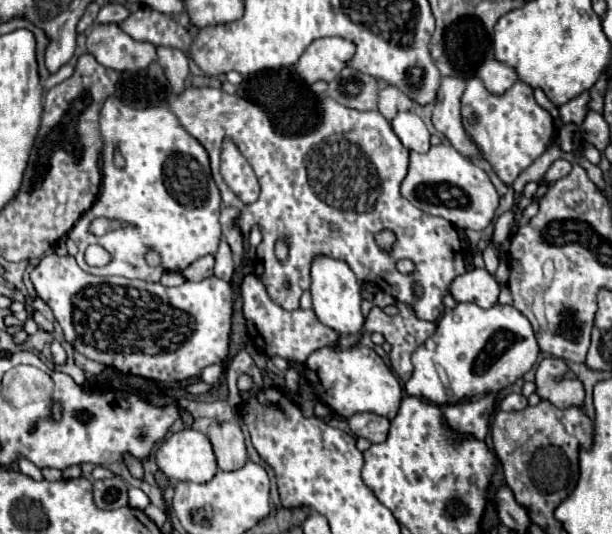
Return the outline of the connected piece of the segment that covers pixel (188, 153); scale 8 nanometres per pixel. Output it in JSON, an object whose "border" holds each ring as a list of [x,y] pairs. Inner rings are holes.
{"border":[[[113,95],[101,109],[101,137],[105,141],[101,153],[101,191],[93,207],[69,231],[69,239],[79,247],[75,257],[79,267],[93,275],[159,281],[163,271],[185,271],[193,261],[209,253],[215,255],[221,241],[221,195],[211,177],[207,151],[181,127],[175,113],[167,107],[135,109]],[[115,149],[125,159],[123,169],[113,165]],[[95,217],[123,219],[135,225],[135,229],[117,229],[95,237],[89,233],[89,223]],[[89,245],[101,245],[111,255],[111,261],[105,267],[89,267],[85,263],[85,249]],[[149,247],[159,251],[163,261],[159,267],[149,267],[143,261]]]}

